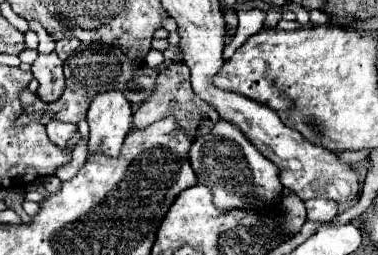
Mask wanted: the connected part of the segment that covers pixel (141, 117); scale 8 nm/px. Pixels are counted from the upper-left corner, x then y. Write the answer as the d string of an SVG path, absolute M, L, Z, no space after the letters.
M173 65L173 71L161 71L157 77L157 89L153 91L151 99L147 103L143 103L137 113L133 115L133 127L135 129L145 129L149 127L153 121L159 121L161 117L169 117L173 115L177 119L177 125L181 125L181 129L185 129L185 133L189 133L189 137L195 141L197 137L205 137L209 135L209 131L213 129L213 125L221 119L213 105L205 103L201 97L197 97L191 89L191 81L189 81L189 71L187 67L181 65Z

